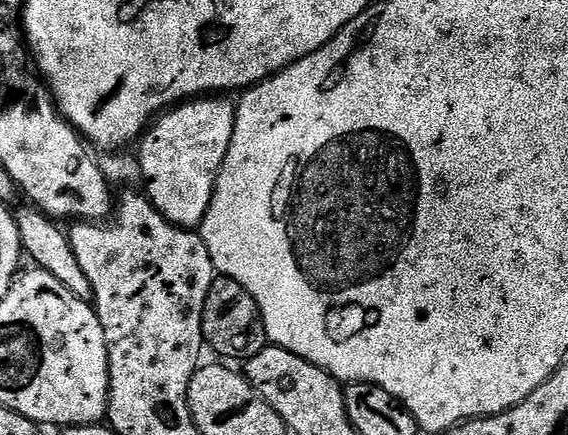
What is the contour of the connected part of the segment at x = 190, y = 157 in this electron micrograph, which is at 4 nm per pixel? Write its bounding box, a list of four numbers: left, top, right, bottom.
[136,94,235,230]

